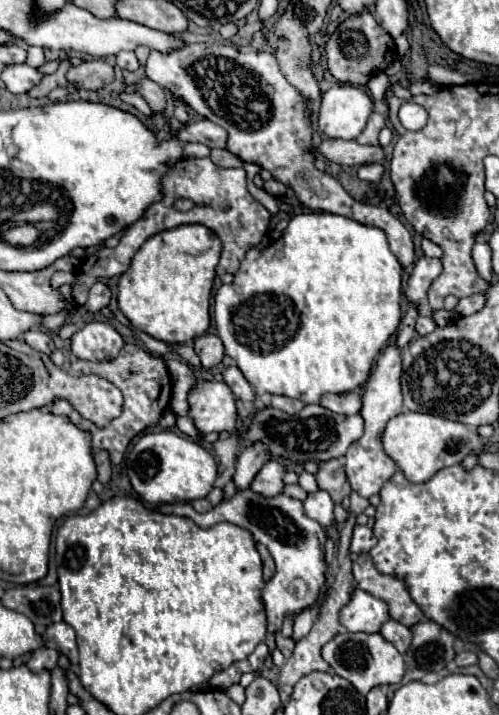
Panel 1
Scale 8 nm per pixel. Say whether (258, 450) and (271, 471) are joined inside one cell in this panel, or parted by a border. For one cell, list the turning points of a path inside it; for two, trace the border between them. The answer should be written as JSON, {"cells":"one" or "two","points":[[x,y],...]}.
{"cells":"two","points":[[250,487],[252,485],[252,482],[254,481],[254,478],[258,475],[260,468],[262,468],[262,466],[270,458]]}

